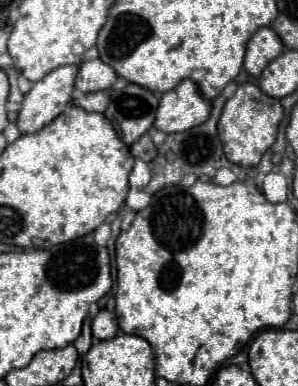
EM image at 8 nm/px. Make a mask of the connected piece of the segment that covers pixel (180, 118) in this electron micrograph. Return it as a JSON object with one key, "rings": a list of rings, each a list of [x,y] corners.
{"rings":[[[182,80],[174,90],[164,92],[156,110],[154,128],[172,134],[202,124],[210,116],[210,102],[202,98],[196,84]]]}

